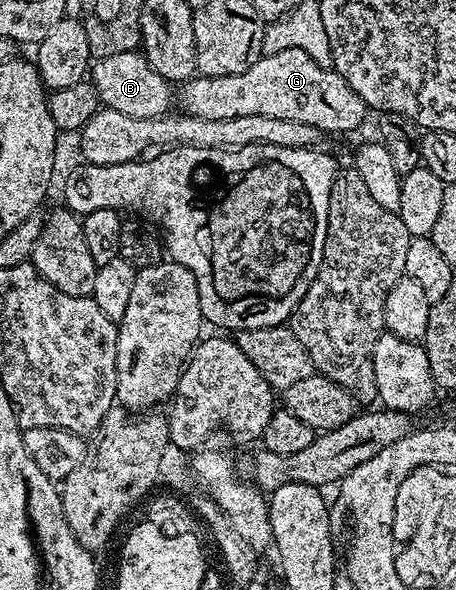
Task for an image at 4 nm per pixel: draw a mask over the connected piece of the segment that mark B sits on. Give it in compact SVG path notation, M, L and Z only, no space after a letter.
M137 50L112 53L103 59L94 59L88 71L88 83L102 107L111 107L116 113L132 119L156 119L165 116L170 99L172 103L171 84L160 77L160 73L153 71Z

